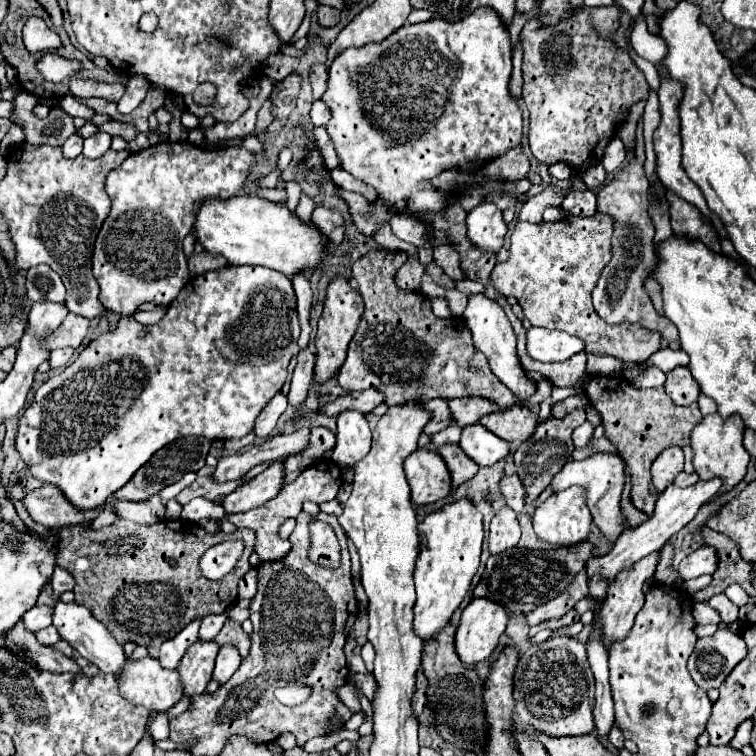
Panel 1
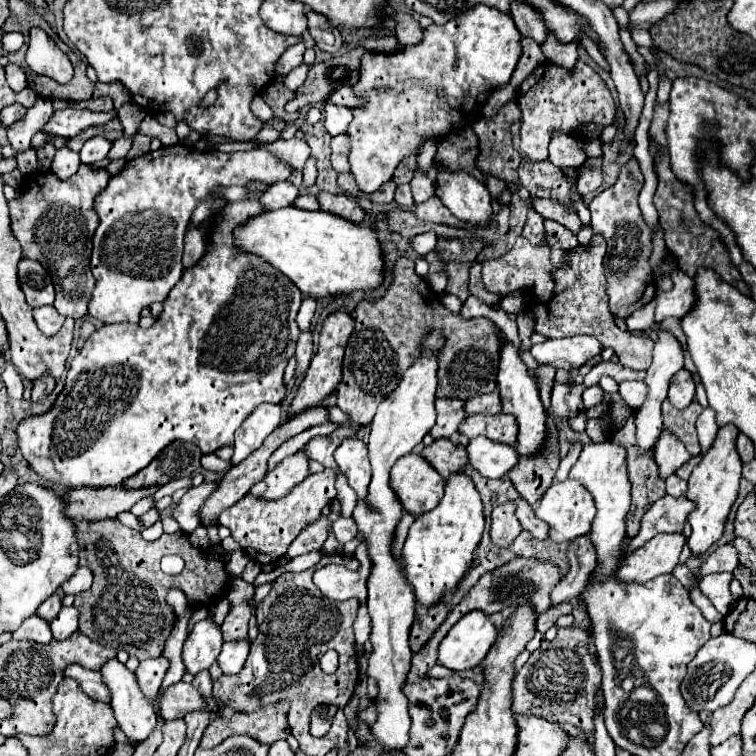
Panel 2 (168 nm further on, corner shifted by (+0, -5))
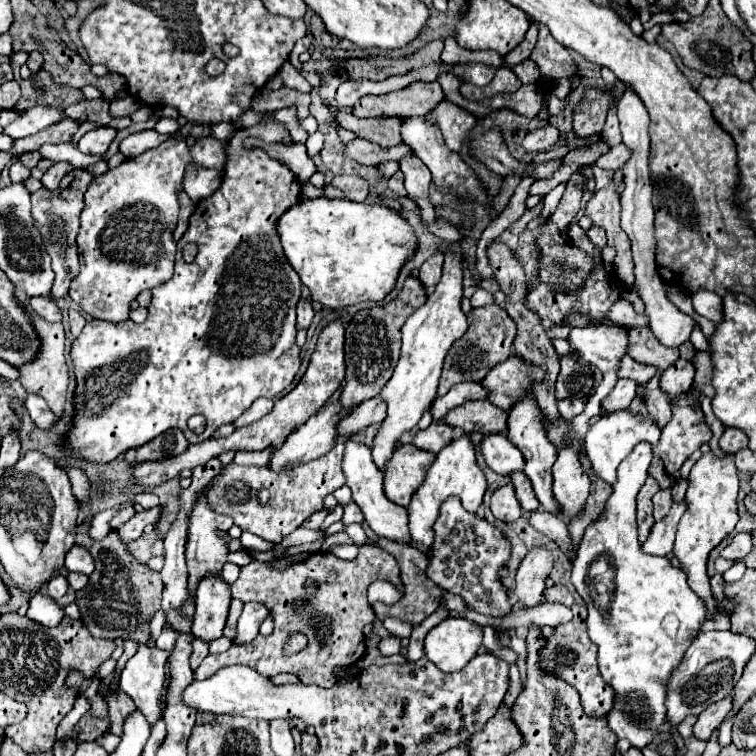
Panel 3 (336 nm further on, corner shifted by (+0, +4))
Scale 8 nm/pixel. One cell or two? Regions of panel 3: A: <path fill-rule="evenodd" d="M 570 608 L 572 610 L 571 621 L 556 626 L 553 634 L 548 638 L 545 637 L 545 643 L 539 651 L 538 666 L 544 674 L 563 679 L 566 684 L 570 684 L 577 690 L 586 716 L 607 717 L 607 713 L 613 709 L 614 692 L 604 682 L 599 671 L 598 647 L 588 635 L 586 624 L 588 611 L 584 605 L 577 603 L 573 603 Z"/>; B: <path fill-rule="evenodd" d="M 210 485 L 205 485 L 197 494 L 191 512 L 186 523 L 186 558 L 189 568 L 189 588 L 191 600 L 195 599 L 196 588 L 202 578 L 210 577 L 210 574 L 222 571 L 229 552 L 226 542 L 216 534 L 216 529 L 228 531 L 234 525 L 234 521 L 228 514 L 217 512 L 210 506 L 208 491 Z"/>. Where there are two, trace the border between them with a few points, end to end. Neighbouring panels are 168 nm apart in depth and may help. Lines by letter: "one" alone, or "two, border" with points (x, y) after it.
A: one
B: one

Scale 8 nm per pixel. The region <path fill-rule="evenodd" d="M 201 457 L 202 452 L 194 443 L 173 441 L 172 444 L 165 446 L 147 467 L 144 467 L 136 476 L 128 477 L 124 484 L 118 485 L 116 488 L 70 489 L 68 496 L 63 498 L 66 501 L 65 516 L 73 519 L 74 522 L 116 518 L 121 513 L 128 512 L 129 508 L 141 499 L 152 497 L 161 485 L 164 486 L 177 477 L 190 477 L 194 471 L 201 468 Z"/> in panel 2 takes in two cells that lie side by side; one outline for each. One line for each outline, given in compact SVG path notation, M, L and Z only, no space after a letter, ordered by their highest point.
M176 440L161 450L153 461L138 472L128 477L124 486L127 489L148 488L154 485L166 485L177 477L190 477L201 468L202 452L191 442Z
M121 484L116 488L70 489L68 496L63 498L66 501L65 516L74 522L113 519L128 512L141 499L152 497L159 487L127 489Z

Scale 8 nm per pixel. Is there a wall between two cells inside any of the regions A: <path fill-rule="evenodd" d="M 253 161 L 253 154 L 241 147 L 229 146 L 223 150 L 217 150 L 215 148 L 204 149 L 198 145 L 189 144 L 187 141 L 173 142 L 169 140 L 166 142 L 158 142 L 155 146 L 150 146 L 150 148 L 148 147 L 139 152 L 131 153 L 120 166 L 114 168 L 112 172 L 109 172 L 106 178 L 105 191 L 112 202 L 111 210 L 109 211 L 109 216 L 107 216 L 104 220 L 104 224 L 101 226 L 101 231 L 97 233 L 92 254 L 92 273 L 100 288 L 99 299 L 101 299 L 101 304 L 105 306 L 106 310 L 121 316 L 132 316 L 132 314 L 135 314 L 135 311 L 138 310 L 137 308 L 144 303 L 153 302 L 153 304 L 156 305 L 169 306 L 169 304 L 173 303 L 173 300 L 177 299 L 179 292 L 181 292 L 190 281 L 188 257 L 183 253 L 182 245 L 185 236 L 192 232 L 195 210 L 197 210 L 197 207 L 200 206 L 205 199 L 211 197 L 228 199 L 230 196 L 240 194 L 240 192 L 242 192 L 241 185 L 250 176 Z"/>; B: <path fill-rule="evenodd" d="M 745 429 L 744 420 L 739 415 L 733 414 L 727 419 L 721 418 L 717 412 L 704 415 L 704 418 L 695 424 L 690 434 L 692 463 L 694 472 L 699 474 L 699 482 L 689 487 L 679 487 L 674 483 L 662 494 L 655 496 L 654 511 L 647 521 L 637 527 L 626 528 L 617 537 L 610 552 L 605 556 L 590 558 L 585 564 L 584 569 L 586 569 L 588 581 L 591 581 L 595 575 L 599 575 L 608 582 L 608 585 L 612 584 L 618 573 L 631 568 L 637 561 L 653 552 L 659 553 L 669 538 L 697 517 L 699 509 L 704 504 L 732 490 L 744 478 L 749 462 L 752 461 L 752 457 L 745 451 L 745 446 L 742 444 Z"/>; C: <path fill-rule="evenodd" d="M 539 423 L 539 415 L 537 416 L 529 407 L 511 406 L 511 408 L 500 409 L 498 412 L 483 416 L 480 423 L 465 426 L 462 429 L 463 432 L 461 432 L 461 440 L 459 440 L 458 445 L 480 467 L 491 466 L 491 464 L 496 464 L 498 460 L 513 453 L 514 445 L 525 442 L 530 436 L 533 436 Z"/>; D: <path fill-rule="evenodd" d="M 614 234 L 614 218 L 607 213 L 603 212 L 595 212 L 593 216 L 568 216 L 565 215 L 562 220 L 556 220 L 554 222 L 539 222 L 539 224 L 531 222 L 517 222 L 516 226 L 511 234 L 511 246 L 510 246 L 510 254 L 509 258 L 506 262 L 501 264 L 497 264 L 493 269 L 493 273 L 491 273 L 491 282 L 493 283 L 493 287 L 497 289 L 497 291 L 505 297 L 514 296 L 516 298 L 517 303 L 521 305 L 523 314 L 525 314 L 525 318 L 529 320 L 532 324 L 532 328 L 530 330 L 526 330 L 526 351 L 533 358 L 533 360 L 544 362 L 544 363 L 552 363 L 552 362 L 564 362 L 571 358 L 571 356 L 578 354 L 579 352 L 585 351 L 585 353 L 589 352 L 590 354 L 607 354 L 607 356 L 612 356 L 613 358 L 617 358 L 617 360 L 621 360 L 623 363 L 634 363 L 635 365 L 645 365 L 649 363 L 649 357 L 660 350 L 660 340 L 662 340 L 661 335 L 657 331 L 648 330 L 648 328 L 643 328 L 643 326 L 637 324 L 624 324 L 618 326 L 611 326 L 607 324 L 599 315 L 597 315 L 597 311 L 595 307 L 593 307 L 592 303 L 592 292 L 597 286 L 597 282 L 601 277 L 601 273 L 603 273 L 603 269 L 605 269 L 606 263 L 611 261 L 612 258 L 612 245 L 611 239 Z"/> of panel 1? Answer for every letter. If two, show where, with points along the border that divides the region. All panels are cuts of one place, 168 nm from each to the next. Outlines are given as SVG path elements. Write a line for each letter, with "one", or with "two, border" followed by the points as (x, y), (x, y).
A: one
B: two, border (699, 479), (717, 476), (721, 480), (721, 487), (717, 492), (718, 495)
C: two, border (480, 424), (497, 435), (514, 444)
D: two, border (533, 327), (542, 326), (566, 331), (582, 341), (584, 350)

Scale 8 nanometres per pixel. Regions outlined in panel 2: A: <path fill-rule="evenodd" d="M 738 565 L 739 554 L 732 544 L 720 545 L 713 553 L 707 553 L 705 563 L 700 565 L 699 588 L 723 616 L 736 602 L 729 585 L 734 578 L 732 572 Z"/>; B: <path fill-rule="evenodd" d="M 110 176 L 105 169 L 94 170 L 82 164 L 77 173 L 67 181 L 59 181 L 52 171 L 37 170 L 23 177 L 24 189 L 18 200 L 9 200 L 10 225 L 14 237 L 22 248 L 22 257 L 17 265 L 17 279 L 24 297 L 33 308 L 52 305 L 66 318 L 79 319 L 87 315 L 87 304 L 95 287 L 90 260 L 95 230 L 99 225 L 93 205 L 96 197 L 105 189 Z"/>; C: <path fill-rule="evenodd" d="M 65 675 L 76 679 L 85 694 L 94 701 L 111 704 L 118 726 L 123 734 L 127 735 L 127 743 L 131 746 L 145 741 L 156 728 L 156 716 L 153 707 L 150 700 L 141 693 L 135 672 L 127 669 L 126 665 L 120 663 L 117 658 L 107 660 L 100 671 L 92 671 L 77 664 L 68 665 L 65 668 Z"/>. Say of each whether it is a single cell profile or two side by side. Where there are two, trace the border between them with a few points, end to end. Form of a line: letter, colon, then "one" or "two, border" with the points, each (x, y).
A: two, border (731, 572), (723, 571), (700, 576)
B: two, border (23, 255), (36, 260), (49, 275), (54, 289), (52, 304)
C: two, border (100, 671), (110, 696), (110, 703)

